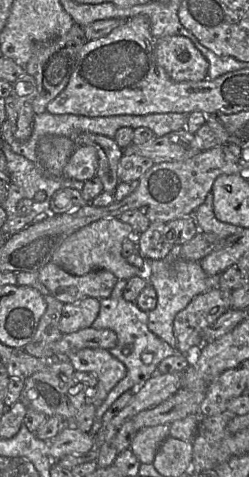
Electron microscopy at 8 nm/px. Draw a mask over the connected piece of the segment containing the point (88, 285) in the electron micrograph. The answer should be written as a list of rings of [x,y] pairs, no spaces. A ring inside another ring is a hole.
[[[52,261],[38,271],[39,281],[50,294],[63,304],[75,303],[84,298],[110,297],[118,278],[111,272],[99,269],[84,276],[75,276]]]

